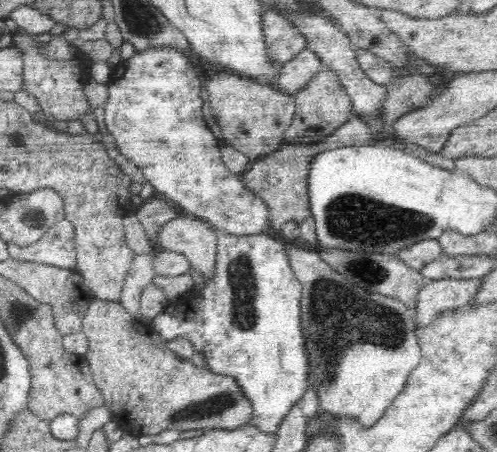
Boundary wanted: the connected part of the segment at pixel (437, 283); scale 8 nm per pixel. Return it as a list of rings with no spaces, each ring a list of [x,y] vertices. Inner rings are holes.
[[[442,278],[427,281],[417,294],[415,306],[417,326],[434,323],[444,310],[469,305],[481,285],[480,278]]]

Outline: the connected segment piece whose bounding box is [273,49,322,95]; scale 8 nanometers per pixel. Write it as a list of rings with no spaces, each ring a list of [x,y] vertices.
[[[302,50],[298,56],[284,64],[273,87],[288,95],[295,95],[306,87],[321,70],[322,60],[310,50]]]

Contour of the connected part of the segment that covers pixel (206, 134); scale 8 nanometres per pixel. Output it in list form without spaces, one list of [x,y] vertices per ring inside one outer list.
[[[170,47],[162,48],[150,48],[150,50],[142,50],[132,56],[132,58],[122,59],[121,62],[112,68],[110,80],[107,84],[109,98],[104,107],[105,112],[105,124],[109,133],[114,136],[114,142],[118,145],[118,150],[127,159],[130,159],[134,165],[144,174],[144,179],[153,186],[156,190],[156,194],[165,197],[167,200],[172,200],[174,204],[178,204],[185,214],[188,216],[194,216],[206,221],[209,225],[214,227],[218,232],[224,231],[231,235],[236,236],[250,236],[257,235],[262,232],[266,232],[267,224],[269,223],[268,207],[264,204],[264,201],[252,190],[247,189],[239,176],[236,176],[230,171],[224,164],[221,157],[221,152],[217,144],[217,138],[212,135],[212,131],[206,127],[206,123],[203,120],[202,106],[203,101],[200,98],[200,90],[202,90],[202,84],[200,78],[194,70],[191,60],[187,58],[182,52]]]

